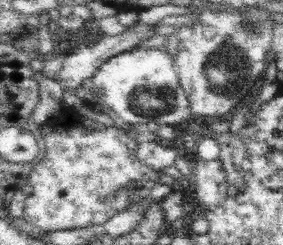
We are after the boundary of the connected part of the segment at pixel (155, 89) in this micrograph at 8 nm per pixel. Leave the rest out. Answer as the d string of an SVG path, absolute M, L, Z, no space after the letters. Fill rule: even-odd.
M136 46L132 50L107 59L91 77L99 100L114 111L126 123L150 123L158 116L170 115L176 109L176 123L183 122L190 115L188 98L178 82L172 54L160 49L144 49Z

